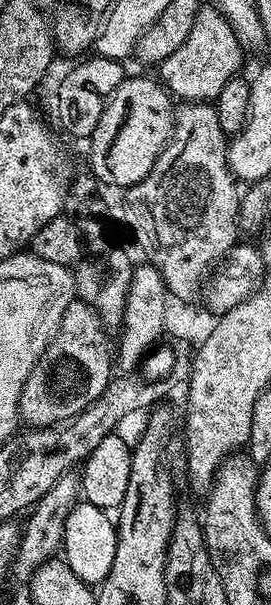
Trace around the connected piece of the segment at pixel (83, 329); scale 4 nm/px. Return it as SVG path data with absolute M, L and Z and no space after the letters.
M74 298L69 303L56 336L39 358L37 365L31 370L31 374L21 391L21 397L19 398L20 419L24 423L26 420L29 423L26 425L30 429L51 428L71 421L80 412L87 410L87 406L91 406L91 402L95 402L95 398L99 398L99 394L103 394L103 390L109 385L111 379L111 373L109 373L111 344L109 348L109 340L105 337L105 332L107 332L106 325L102 324L96 310L87 306L87 302Z

